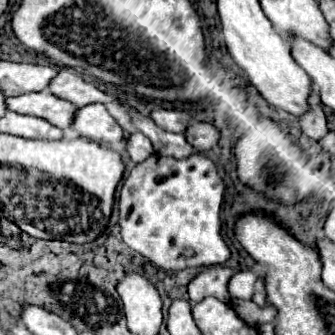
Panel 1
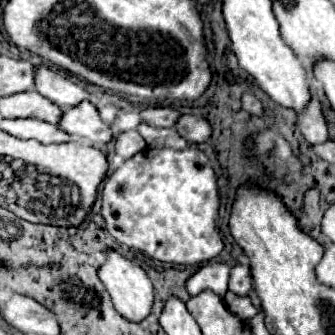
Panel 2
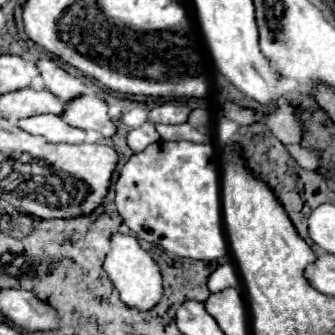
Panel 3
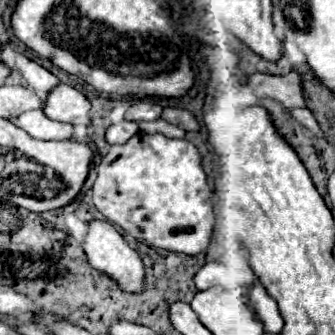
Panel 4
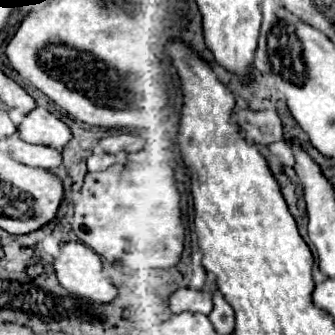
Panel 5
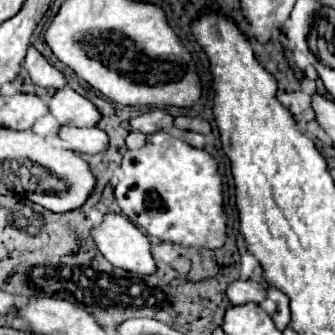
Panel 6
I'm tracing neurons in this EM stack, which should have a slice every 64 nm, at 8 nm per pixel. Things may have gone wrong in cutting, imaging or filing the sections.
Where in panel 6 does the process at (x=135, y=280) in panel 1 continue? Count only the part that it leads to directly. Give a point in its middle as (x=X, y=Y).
(x=126, y=247)

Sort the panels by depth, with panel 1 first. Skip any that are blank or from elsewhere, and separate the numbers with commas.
1, 2, 3, 4, 5, 6

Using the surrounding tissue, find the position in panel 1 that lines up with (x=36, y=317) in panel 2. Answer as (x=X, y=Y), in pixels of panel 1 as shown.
(x=44, y=323)

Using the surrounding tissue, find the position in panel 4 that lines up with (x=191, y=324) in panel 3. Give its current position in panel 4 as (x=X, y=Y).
(x=178, y=319)

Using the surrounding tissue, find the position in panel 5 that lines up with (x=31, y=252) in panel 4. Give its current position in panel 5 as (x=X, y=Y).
(x=8, y=278)

